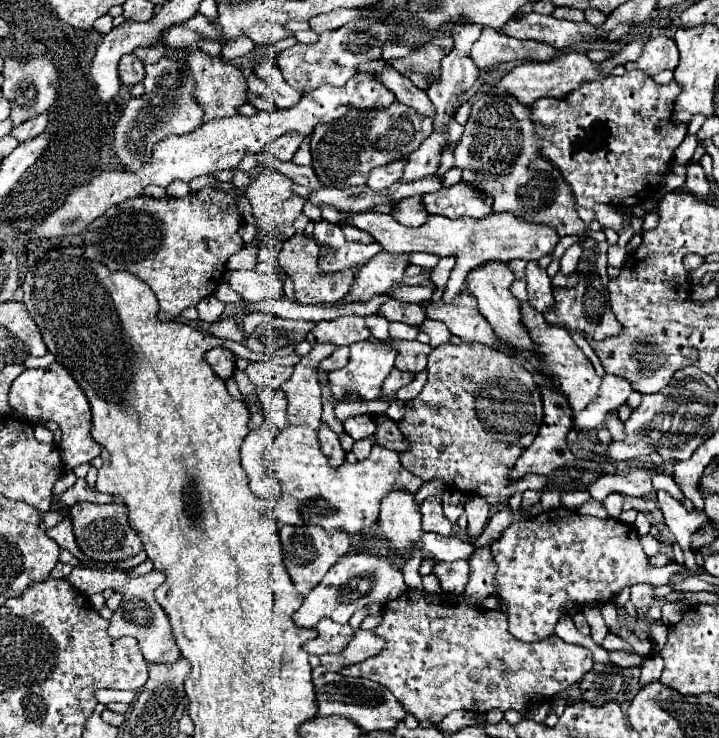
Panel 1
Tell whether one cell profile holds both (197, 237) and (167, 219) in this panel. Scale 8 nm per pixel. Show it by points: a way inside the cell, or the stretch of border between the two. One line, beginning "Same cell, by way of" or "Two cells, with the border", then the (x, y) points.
Same cell, by way of (184, 224)

